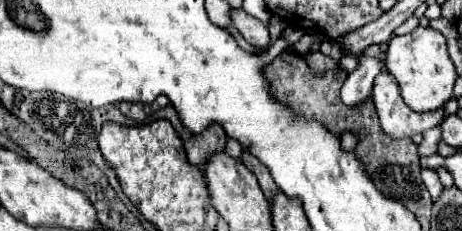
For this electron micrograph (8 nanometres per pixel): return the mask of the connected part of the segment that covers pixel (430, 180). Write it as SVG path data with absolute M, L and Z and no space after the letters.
M422 168L422 182L424 182L424 186L428 188L428 192L430 192L430 196L432 196L432 200L438 200L438 196L442 194L442 184L440 184L440 180L438 180L438 174L436 174L436 170L428 170L428 168Z

